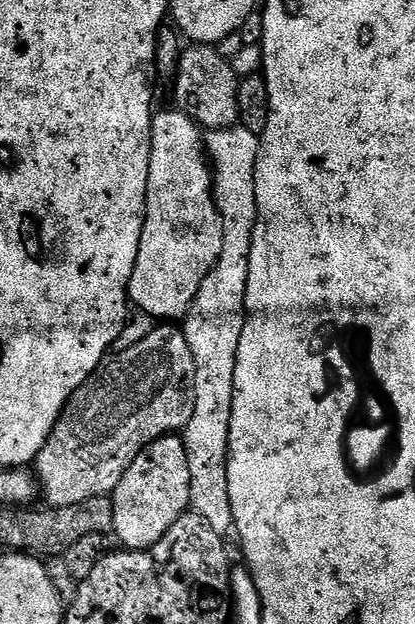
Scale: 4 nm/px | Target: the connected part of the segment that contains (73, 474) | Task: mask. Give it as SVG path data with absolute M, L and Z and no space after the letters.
M155 325L144 339L137 340L120 355L114 355L104 358L99 368L71 394L41 453L35 458L33 471L37 476L41 495L48 499L51 507L77 505L90 499L110 496L117 489L125 469L129 469L132 461L148 445L167 435L182 432L189 417L193 417L193 353L189 353L189 341L185 341L178 326Z

